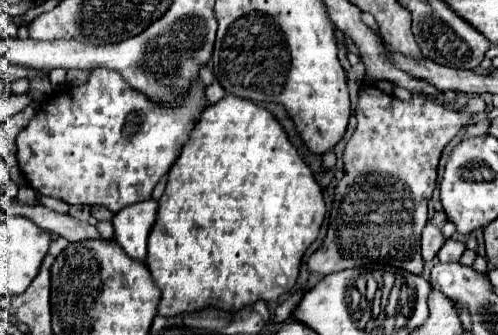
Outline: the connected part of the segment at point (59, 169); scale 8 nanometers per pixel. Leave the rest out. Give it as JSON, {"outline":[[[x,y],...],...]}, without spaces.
{"outline":[[[96,68],[86,84],[54,92],[28,126],[20,130],[16,138],[18,166],[38,194],[64,200],[66,204],[104,206],[116,214],[126,206],[150,200],[154,186],[176,162],[206,106],[206,86],[200,78],[190,84],[188,92],[180,100],[162,106],[154,104],[144,92],[132,88],[120,72]]]}

